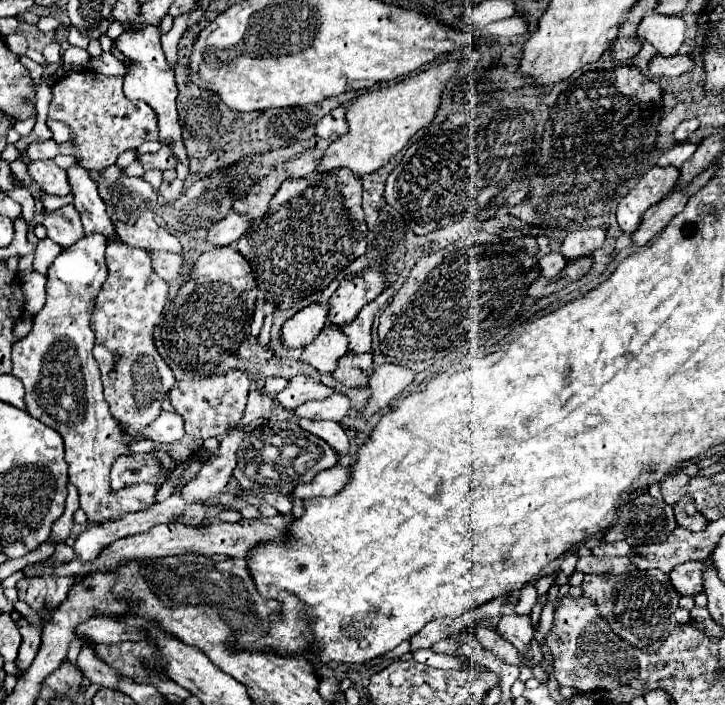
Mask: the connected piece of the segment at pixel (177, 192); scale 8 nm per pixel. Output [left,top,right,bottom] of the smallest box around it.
[159,180,183,202]

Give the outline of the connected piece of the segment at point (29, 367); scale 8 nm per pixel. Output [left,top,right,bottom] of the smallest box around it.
[11,234,159,524]

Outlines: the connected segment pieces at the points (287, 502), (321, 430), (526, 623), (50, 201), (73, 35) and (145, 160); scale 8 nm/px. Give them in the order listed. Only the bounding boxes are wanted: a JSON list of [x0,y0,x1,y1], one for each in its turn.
[[263,494,293,514],[299,418,349,458],[497,602,533,666],[43,192,73,210],[67,25,90,49],[137,148,177,172]]

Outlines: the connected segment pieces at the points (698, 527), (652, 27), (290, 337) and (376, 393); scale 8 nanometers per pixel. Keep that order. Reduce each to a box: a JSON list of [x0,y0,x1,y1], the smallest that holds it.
[[675,494,707,532],[637,12,687,56],[281,302,329,348],[363,362,415,418]]

